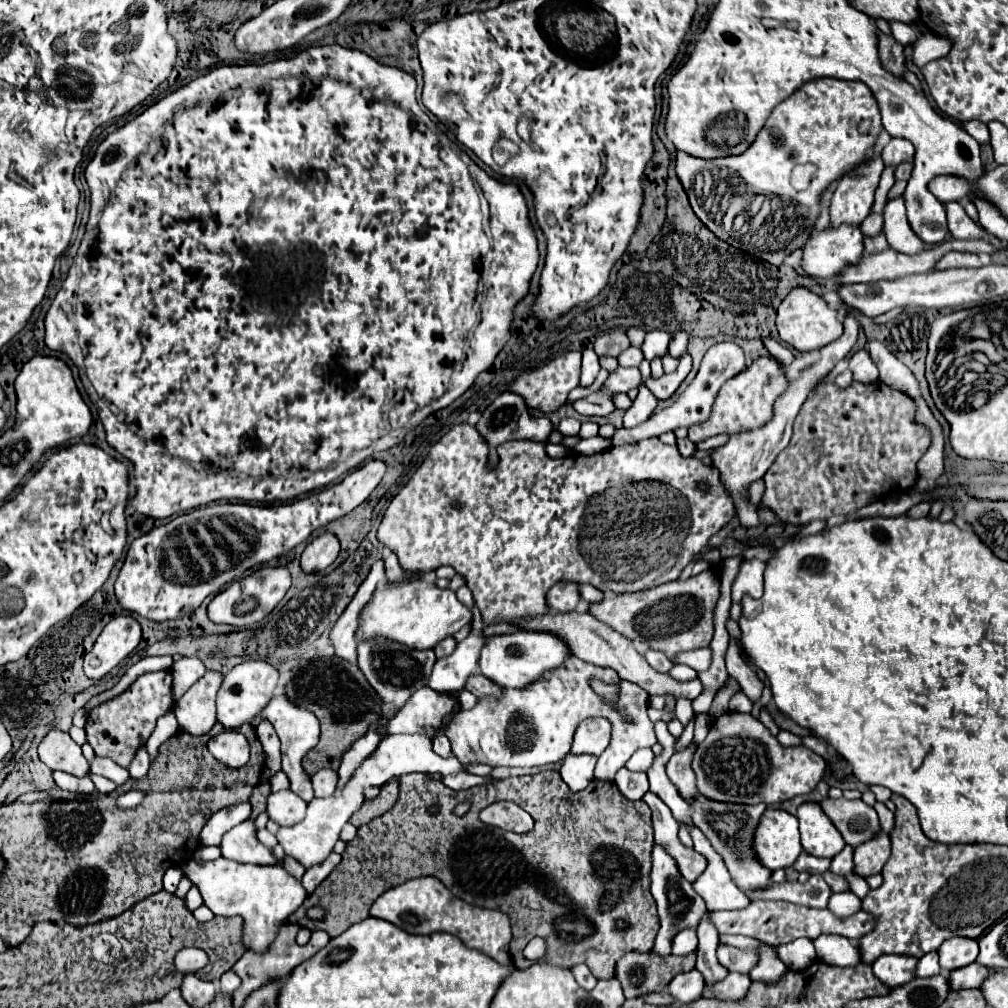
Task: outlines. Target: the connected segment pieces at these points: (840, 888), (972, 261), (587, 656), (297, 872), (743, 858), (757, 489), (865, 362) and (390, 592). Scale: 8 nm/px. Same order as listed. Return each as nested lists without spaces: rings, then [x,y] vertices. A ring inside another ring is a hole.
[[[829,870],[822,874],[822,878],[828,882],[832,892],[845,892],[850,889],[848,882],[842,876],[838,876]]]
[[[948,252],[944,254],[938,264],[936,270],[946,270],[946,268],[978,268],[982,266],[982,258],[980,254],[972,254],[972,252]]]
[[[566,612],[566,614],[546,614],[546,618],[536,618],[534,622],[522,622],[526,630],[554,630],[560,638],[568,638],[570,648],[574,650],[574,656],[580,660],[586,660],[596,666],[608,666],[614,668],[622,678],[638,682],[644,686],[644,690],[652,694],[674,694],[676,698],[686,696],[686,698],[696,698],[702,692],[700,680],[690,680],[690,682],[674,682],[668,674],[660,674],[650,664],[644,660],[644,656],[634,648],[634,644],[628,638],[622,638],[616,630],[610,630],[604,622],[592,618],[588,612]]]
[[[286,856],[284,860],[282,860],[282,868],[290,874],[290,876],[294,876],[294,878],[302,878],[302,874],[304,874],[304,868],[300,866],[300,862],[296,862],[294,858],[290,858],[290,856]]]
[[[698,794],[694,802],[690,802],[692,808],[692,820],[694,824],[704,832],[704,836],[710,840],[712,848],[722,856],[734,884],[738,884],[744,892],[752,890],[764,890],[772,884],[772,870],[766,868],[754,854],[754,832],[758,826],[760,816],[766,810],[766,804],[754,804],[754,806],[744,806],[744,804],[730,804],[730,802],[718,802],[712,798],[706,798]]]
[[[756,480],[748,486],[748,496],[750,496],[750,504],[758,506],[762,500],[762,490],[764,490],[764,480]]]
[[[862,348],[850,356],[849,369],[856,381],[872,383],[874,380],[878,380],[878,368],[874,366],[874,360],[870,358],[870,352],[866,348]]]
[[[422,578],[412,580],[412,582],[402,582],[402,584],[388,584],[388,582],[384,582],[384,584],[376,586],[372,598],[362,608],[362,612],[358,616],[358,630],[356,630],[356,634],[362,634],[362,640],[388,638],[388,640],[400,642],[400,644],[404,644],[408,648],[414,648],[414,650],[430,650],[438,642],[442,642],[444,638],[454,636],[470,620],[472,620],[470,610],[466,606],[462,606],[462,602],[458,602],[456,594],[452,590],[440,590],[434,582],[428,584]]]

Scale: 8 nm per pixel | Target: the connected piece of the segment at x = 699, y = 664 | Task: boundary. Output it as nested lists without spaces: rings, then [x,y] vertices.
[[[702,648],[702,650],[690,650],[686,654],[680,654],[678,660],[674,660],[678,664],[686,664],[690,668],[694,668],[696,672],[704,672],[710,668],[712,662],[712,648]]]

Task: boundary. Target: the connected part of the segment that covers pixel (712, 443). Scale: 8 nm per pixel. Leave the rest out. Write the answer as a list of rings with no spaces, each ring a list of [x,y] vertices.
[[[722,434],[696,443],[696,447],[698,450],[703,451],[713,450],[715,448],[723,446],[728,441],[728,439],[728,435]]]

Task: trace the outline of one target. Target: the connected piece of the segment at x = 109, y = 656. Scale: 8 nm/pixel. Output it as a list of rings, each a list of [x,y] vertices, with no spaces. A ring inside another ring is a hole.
[[[116,616],[98,636],[94,648],[84,656],[84,672],[92,680],[104,678],[140,642],[140,624],[132,616]]]

